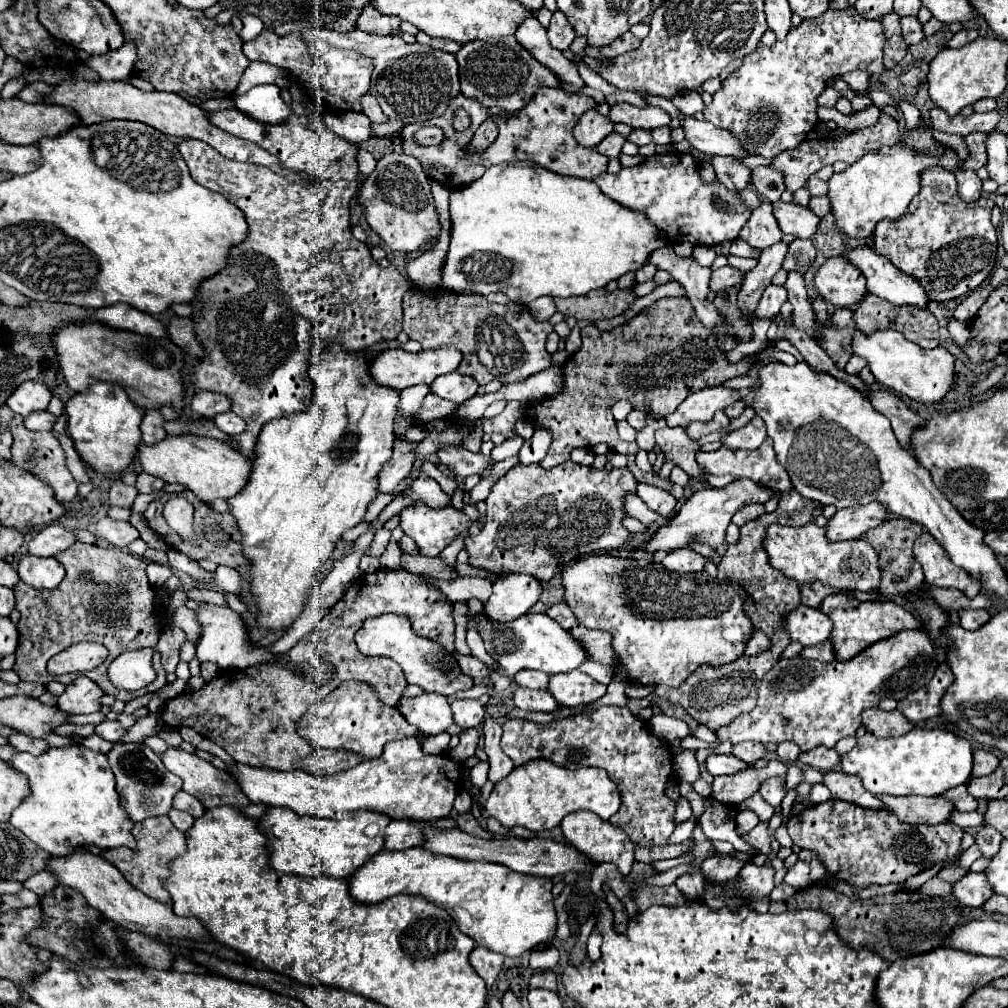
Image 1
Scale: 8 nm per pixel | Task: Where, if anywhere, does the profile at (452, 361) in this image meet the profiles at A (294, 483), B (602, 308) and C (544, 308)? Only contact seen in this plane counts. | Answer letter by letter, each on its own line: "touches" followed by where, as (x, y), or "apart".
A: touches (377, 381)
B: apart
C: apart

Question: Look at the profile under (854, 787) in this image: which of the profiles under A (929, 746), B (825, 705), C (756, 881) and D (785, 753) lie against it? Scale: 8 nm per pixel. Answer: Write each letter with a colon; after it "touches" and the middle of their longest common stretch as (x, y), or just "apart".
A: touches (861, 782)
B: apart
C: apart
D: apart

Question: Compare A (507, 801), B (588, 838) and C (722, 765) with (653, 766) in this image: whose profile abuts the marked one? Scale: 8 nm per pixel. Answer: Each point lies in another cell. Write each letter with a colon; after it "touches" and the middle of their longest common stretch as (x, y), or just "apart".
A: touches (581, 767)
B: touches (623, 830)
C: apart

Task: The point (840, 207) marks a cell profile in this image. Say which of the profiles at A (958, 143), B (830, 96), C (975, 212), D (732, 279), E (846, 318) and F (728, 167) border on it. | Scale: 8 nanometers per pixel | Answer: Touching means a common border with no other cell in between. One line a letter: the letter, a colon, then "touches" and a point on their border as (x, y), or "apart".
A: touches (954, 150)
B: apart
C: touches (914, 196)
D: apart
E: apart
F: apart

